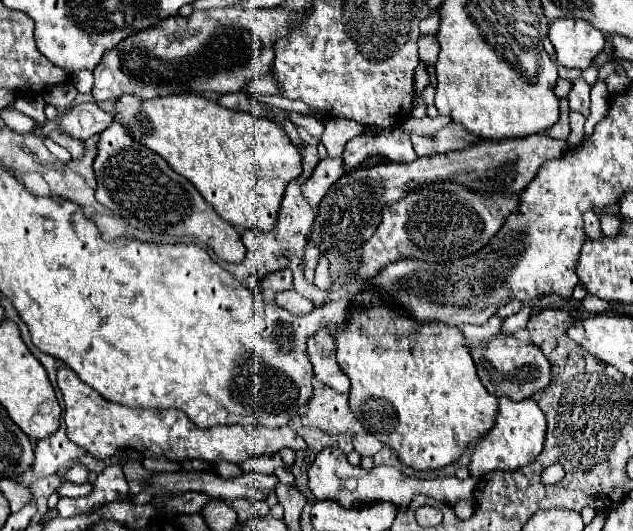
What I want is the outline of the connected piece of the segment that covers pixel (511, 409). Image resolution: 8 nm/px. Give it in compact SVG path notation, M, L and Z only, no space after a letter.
M499 399L499 415L495 421L493 431L489 431L479 443L471 447L471 477L479 479L483 473L493 471L493 469L519 469L537 459L537 455L543 451L545 443L545 415L537 407L535 399L523 399L523 401L513 401L513 399Z

